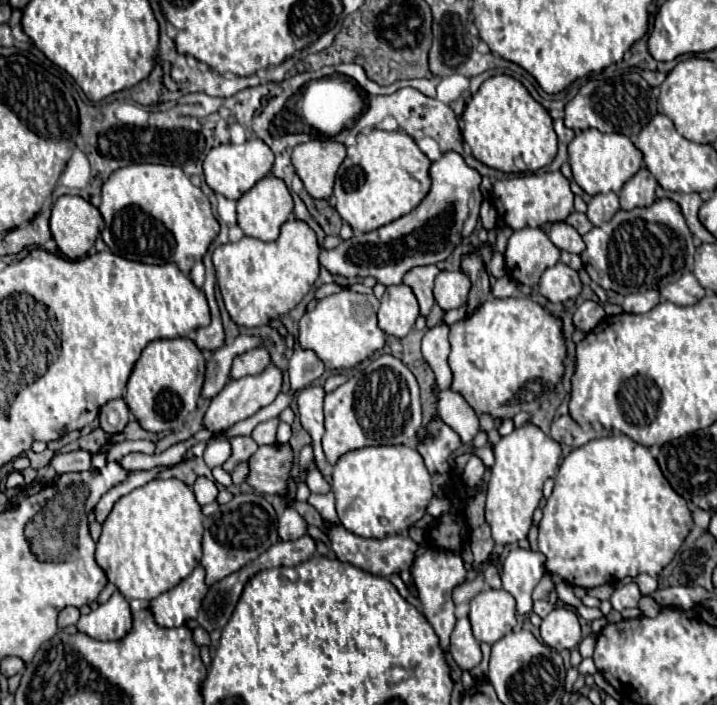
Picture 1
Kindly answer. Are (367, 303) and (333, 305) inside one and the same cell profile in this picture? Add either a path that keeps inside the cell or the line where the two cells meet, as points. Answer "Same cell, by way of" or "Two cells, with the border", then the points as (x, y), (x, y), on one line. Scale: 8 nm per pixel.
Same cell, by way of (351, 296)

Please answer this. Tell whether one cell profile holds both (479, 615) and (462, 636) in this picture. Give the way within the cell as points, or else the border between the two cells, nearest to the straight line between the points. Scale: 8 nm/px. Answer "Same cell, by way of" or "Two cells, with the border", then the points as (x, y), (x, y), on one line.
Two cells, with the border (469, 617), (469, 621), (474, 633), (474, 638), (476, 638), (476, 640), (478, 640), (479, 643), (481, 643)

